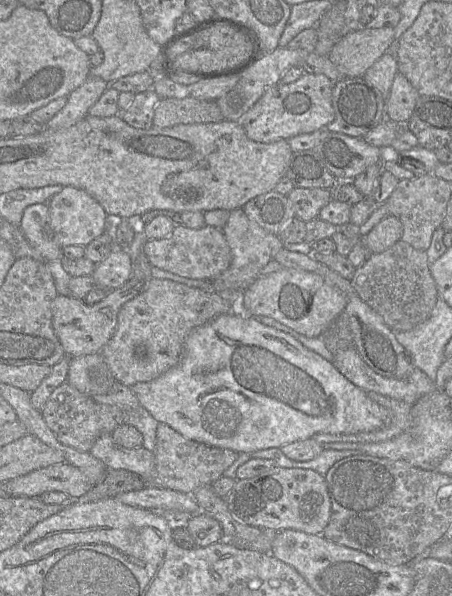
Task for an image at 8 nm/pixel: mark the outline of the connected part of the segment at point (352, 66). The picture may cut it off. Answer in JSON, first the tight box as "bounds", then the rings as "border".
{"bounds":[328,27,393,77],"border":[[[359,27],[343,36],[328,56],[343,77],[362,77],[387,52],[393,41],[393,27]]]}

